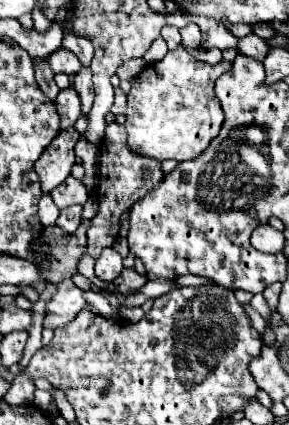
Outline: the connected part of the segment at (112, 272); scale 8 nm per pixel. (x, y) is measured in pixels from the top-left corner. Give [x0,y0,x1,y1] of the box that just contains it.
[95,247,123,281]

